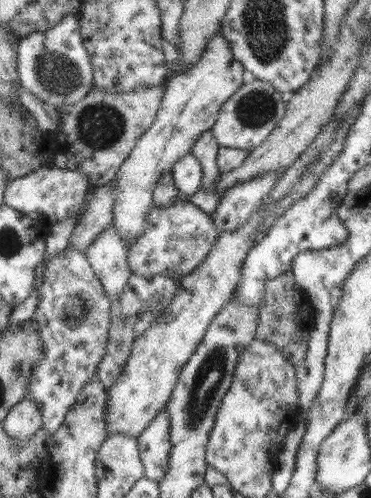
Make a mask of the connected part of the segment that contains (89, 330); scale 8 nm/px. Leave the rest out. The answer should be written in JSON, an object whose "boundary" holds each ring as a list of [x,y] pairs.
{"boundary":[[[70,244],[60,254],[48,259],[44,266],[43,279],[44,282],[37,288],[41,299],[32,318],[37,324],[37,332],[43,342],[43,357],[33,366],[25,398],[33,400],[41,408],[41,428],[45,428],[52,434],[63,424],[79,392],[91,382],[98,364],[107,354],[111,300],[101,285],[100,279],[90,267],[86,255]]]}

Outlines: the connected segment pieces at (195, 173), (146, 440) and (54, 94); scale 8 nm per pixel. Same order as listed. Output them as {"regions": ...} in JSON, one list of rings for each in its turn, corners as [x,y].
{"regions":[[[[192,154],[181,156],[170,170],[176,188],[182,195],[194,194],[203,183],[203,170],[200,161]]],[[[162,409],[137,437],[144,477],[160,481],[170,466],[170,415]]],[[[80,14],[66,15],[44,33],[36,32],[19,39],[17,70],[21,86],[38,100],[58,108],[80,102],[94,87],[90,55],[84,49]]]]}

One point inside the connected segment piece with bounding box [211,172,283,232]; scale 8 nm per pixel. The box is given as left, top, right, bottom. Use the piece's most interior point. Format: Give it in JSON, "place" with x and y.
{"place":[237,203]}

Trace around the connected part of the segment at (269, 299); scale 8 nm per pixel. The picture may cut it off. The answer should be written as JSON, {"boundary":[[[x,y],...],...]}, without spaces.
{"boundary":[[[291,272],[284,273],[281,278],[274,277],[272,280],[266,281],[264,300],[258,311],[259,317],[255,338],[273,344],[290,364],[295,365],[296,363],[302,362],[308,352],[309,332],[314,328],[314,314],[306,294],[297,285]]]}

